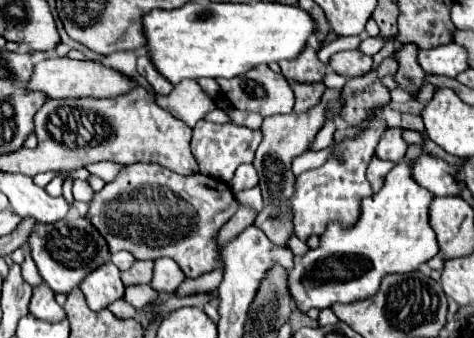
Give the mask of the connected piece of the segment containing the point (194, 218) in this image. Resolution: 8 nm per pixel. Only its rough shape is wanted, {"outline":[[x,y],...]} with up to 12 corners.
{"outline":[[128,165],[88,217],[136,259],[220,267],[240,203],[208,175]]}

